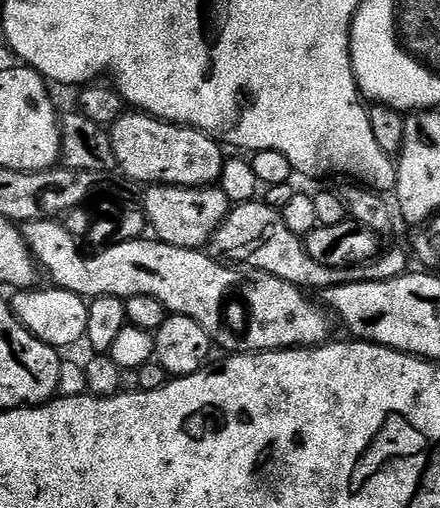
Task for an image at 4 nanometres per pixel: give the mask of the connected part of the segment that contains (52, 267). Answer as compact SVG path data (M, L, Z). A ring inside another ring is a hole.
M61 220L28 221L21 226L21 235L31 256L38 262L43 274L51 277L53 284L67 289L76 295L93 299L95 297L135 297L152 295L164 303L167 314L196 319L200 327L227 354L235 353L271 353L277 349L312 349L315 345L325 345L331 340L329 312L317 300L309 301L307 294L297 285L288 283L276 275L264 271L244 269L232 265L222 265L210 258L209 252L202 249L172 247L157 239L139 239L137 241L115 240L114 245L94 253L91 257L82 254L79 238L66 229Z

